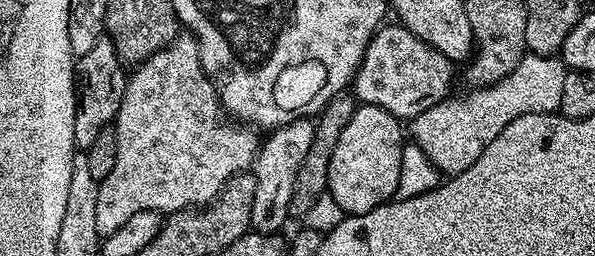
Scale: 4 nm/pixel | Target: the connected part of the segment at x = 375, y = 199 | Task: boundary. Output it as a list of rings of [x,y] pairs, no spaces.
[[[360,103],[355,109],[353,118],[349,118],[349,126],[341,130],[341,138],[337,138],[333,158],[327,167],[327,191],[335,199],[337,206],[341,206],[344,214],[349,216],[365,214],[377,206],[386,204],[396,195],[405,143],[405,128],[399,124],[402,124],[400,117],[389,114],[376,104]]]

